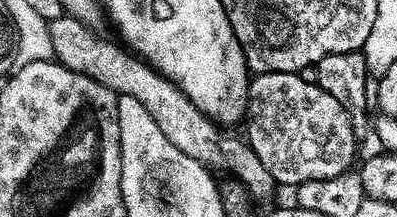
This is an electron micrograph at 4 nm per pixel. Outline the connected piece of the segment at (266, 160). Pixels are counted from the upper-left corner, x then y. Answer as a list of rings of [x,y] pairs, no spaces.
[[[256,77],[250,79],[249,113],[245,118],[245,123],[247,122],[245,141],[257,154],[258,160],[261,160],[261,163],[269,170],[276,184],[280,187],[297,188],[301,183],[309,180],[336,178],[348,173],[356,165],[353,119],[351,115],[343,118],[344,112],[347,111],[346,105],[339,110],[344,103],[335,106],[338,100],[333,95],[330,98],[323,98],[323,94],[303,94],[303,98],[295,94],[295,98],[287,98],[287,102],[283,102],[283,98],[275,102],[275,94],[267,98],[267,90],[263,90],[263,86],[267,86],[267,82],[258,82]]]

